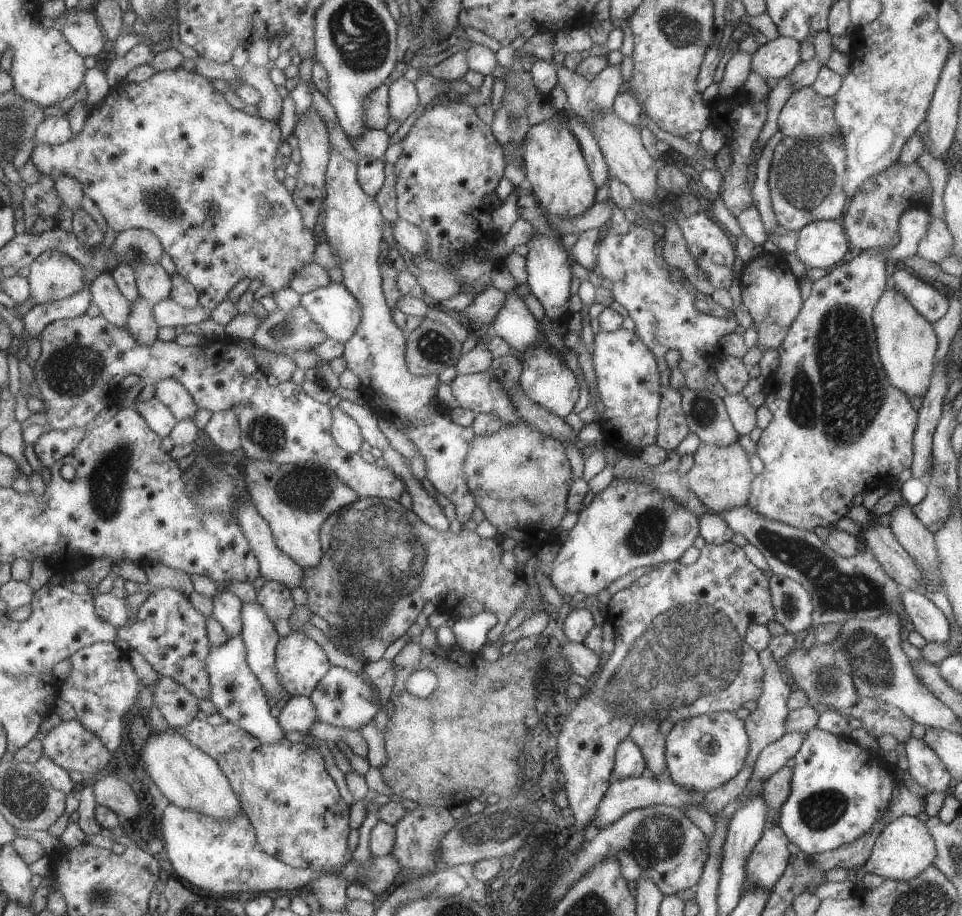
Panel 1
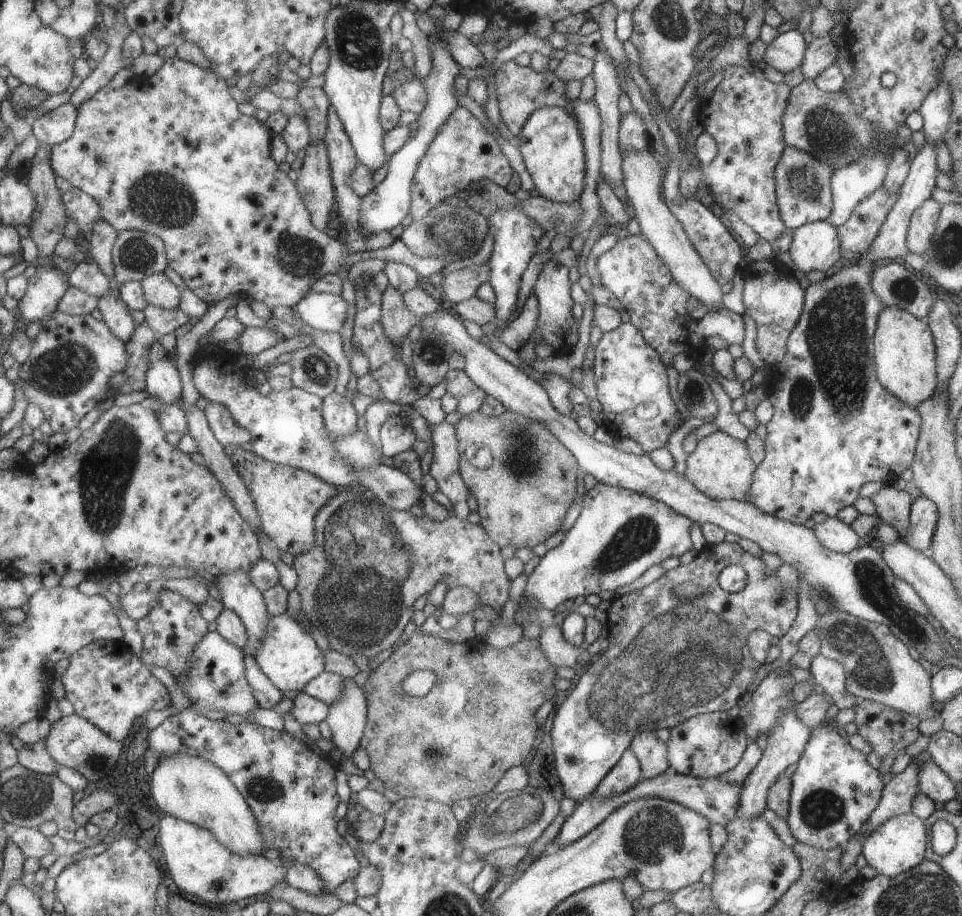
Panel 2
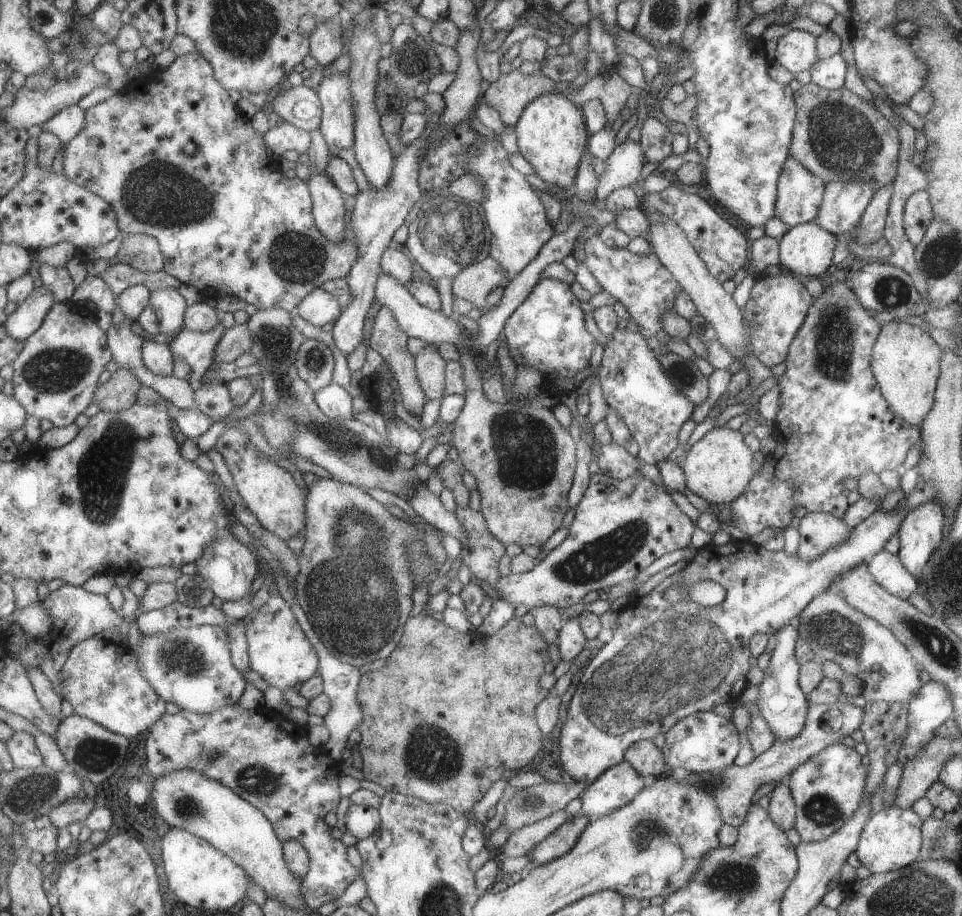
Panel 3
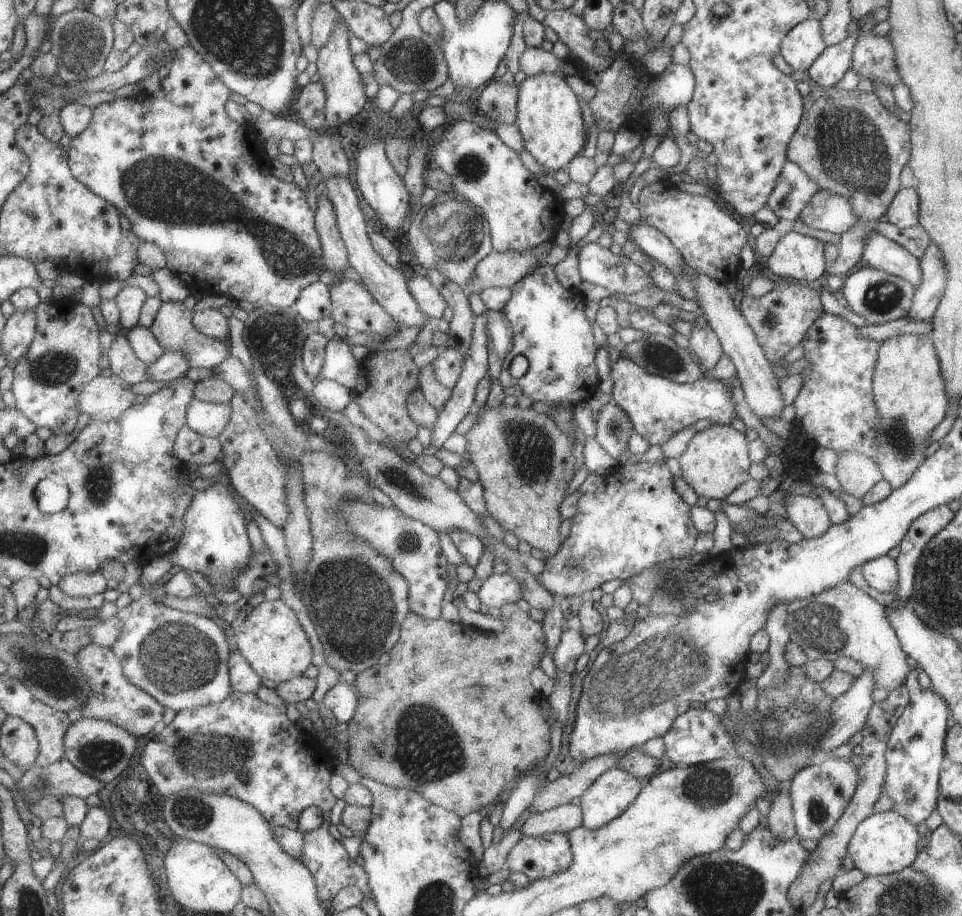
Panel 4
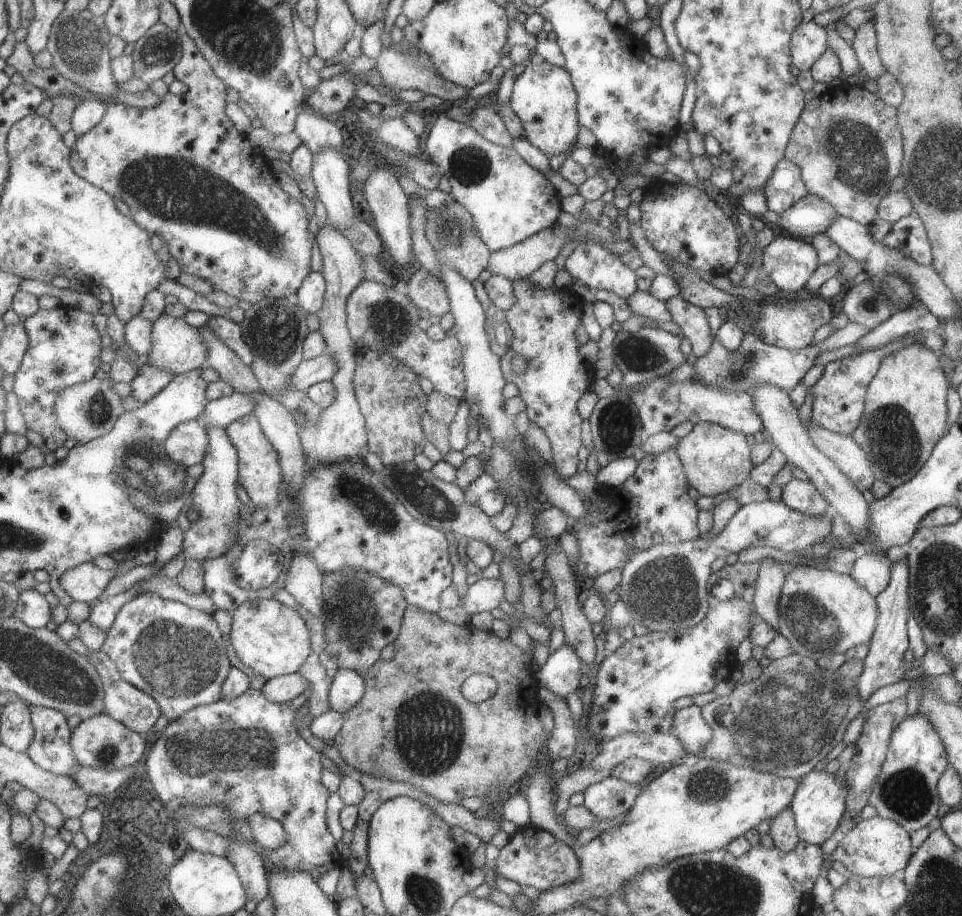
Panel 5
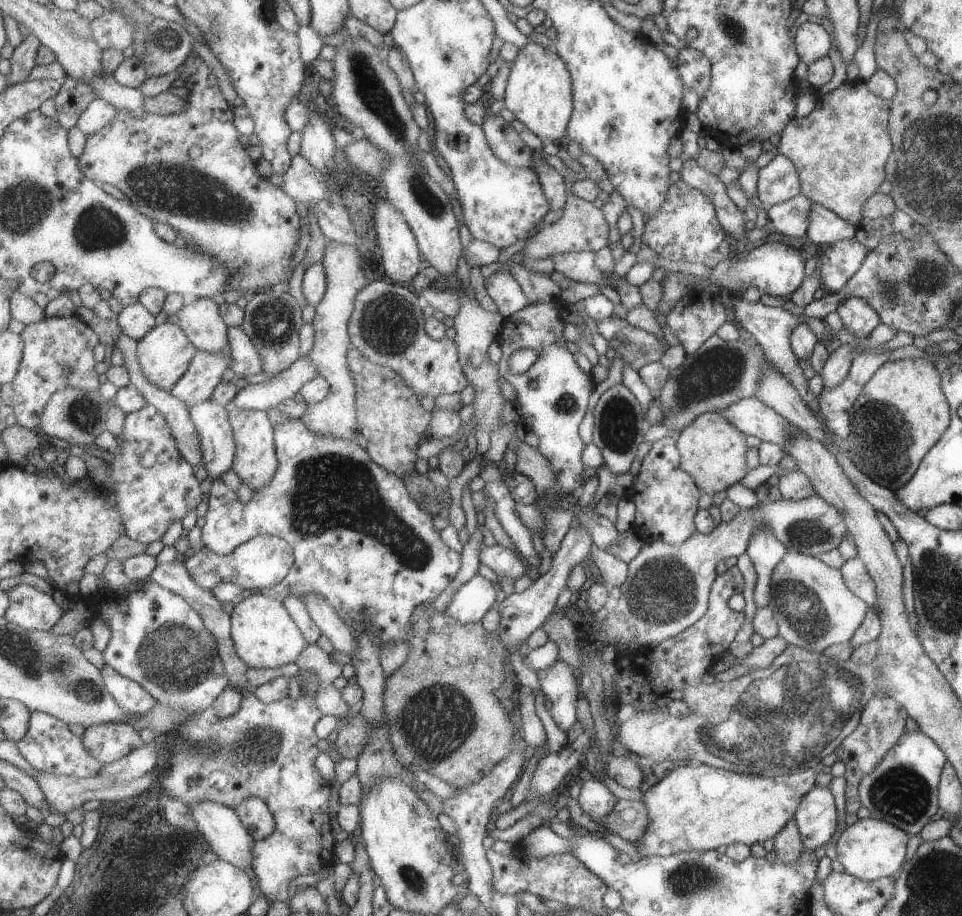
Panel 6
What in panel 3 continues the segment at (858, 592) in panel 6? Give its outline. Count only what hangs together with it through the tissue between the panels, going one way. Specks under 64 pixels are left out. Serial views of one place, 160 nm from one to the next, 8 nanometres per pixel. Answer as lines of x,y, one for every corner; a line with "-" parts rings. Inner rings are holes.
878,550
867,559
866,567
876,583
897,598
907,601
918,592
914,576
901,564
896,554

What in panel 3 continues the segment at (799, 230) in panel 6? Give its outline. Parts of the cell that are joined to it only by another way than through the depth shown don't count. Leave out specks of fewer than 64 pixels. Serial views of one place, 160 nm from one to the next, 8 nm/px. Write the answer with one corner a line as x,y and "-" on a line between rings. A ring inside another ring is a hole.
831,181
824,183
822,201
813,222
834,235
850,231
874,193
867,181

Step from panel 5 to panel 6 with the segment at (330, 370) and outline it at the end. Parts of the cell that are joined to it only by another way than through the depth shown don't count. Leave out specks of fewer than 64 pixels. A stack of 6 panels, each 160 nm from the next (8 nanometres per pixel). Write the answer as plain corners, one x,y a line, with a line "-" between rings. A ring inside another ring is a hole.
303,355
286,371
271,377
268,381
243,387
232,400
231,408
239,407
240,409
267,411
271,407
284,406
287,400
297,396
297,392
300,386
303,386
303,383
313,380
317,375
317,367
313,364
313,361
310,361
309,357

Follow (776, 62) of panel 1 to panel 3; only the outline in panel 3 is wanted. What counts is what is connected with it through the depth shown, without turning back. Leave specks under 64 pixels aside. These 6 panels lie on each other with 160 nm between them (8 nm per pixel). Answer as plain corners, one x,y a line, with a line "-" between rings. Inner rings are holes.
792,29
777,39
773,61
796,75
817,60
815,45
813,35
801,29

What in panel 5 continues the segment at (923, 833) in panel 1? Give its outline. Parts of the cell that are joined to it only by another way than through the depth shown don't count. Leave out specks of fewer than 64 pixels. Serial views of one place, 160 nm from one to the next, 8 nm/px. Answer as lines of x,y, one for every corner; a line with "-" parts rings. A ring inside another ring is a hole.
876,815
869,819
860,818
836,844
831,858
841,862
849,874
867,878
890,877
900,875
912,854
909,833
895,821

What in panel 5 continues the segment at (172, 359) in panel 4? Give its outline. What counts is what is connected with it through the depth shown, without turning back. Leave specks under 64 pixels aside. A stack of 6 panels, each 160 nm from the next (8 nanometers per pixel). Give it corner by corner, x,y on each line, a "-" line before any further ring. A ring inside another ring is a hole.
143,363
137,378
131,383
131,396
145,404
159,394
175,377
174,372
159,368
151,363

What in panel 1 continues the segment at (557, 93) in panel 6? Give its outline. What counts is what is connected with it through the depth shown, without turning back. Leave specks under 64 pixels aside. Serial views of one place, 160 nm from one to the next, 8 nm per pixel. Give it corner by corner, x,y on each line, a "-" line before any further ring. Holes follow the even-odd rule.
562,114
531,125
523,137
521,148
525,184
543,211
558,217
578,217
595,202
595,183

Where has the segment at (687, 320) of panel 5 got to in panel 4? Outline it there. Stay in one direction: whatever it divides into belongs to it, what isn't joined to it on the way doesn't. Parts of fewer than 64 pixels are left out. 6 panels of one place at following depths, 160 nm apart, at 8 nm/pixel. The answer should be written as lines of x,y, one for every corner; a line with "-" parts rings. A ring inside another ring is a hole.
709,326
692,328
687,349
699,358
700,365
706,370
713,368
723,353
717,335

